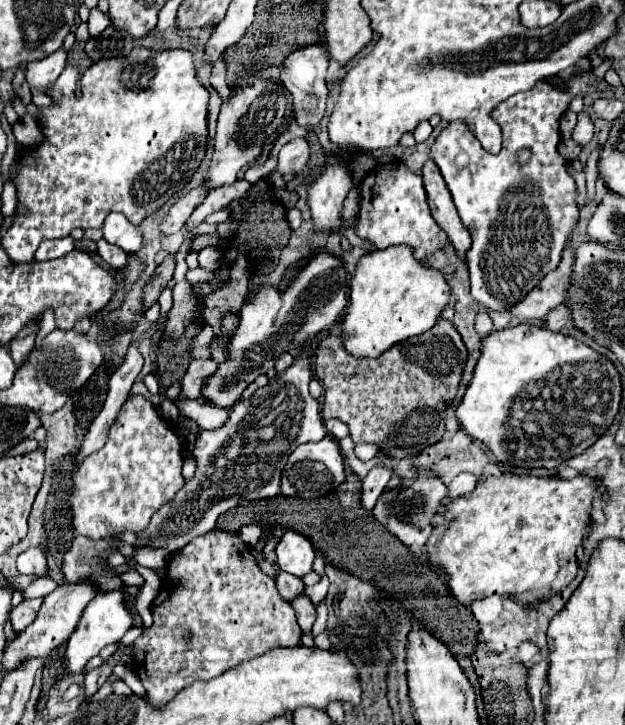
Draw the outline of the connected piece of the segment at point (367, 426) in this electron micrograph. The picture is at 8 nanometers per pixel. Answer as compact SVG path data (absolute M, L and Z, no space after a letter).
M443 318L429 332L399 342L379 358L361 362L345 354L339 334L331 334L315 354L315 374L325 390L323 418L339 418L349 426L355 444L377 444L379 452L389 458L417 456L423 448L441 440L445 402L457 392L465 360L467 350L461 336Z

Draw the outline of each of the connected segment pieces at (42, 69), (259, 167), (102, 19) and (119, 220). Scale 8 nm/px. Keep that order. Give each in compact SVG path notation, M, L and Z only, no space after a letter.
M59 48L57 52L41 58L41 60L33 60L25 66L25 78L27 84L31 88L39 88L45 90L51 86L51 82L55 82L61 74L61 70L65 68L65 60L67 60L67 52L63 48Z
M271 154L265 162L257 162L257 164L249 166L247 172L245 172L245 180L251 182L251 184L255 184L257 180L265 178L267 174L271 174L275 168L277 168L277 154Z
M95 8L95 10L91 10L87 24L89 24L89 34L91 34L91 38L95 38L95 36L99 36L99 34L109 26L109 18L107 18L99 8Z
M113 212L113 214L109 214L105 218L103 240L107 240L109 244L119 246L127 254L137 252L141 248L141 244L143 244L141 230L137 226L133 226L123 214L117 214L117 212Z

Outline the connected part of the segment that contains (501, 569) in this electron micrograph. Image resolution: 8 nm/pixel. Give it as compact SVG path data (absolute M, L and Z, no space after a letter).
M501 474L479 480L475 490L453 498L443 510L443 524L435 524L425 544L429 564L439 566L449 576L449 592L457 602L471 604L491 594L507 596L519 604L535 604L559 594L577 574L575 550L581 544L581 530L591 522L593 498L599 486L589 476L575 476L573 480L537 478Z

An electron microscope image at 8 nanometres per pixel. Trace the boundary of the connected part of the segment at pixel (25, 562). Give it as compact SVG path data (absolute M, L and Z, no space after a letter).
M39 546L35 548L27 548L19 558L17 558L17 568L21 574L35 574L41 576L47 572L47 564L45 564L45 554Z

